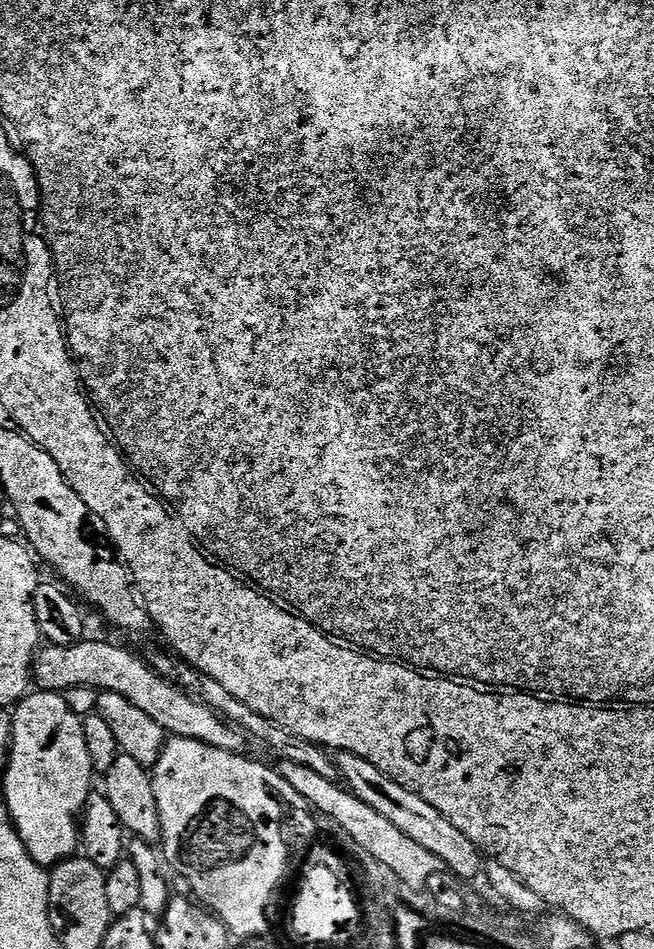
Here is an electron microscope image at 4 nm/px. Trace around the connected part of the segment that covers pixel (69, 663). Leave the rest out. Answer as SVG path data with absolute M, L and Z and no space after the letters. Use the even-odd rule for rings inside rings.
M85 638L80 643L70 646L48 644L41 647L34 661L34 680L45 692L63 694L68 688L84 687L122 694L122 698L134 702L138 710L150 714L150 718L154 718L154 722L158 722L158 726L162 726L165 733L194 738L218 750L243 753L244 747L250 743L245 733L229 724L213 708L209 708L195 695L187 696L182 689L175 688L169 677L160 676L149 661L147 664L130 649L107 644L104 640Z

